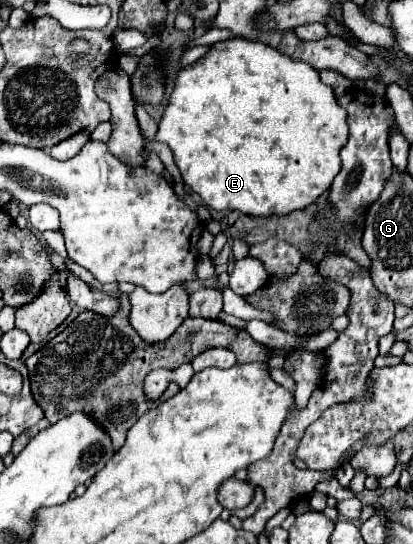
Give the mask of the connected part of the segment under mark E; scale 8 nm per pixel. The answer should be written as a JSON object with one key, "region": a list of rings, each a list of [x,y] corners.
{"region":[[[235,37],[211,45],[203,59],[177,73],[175,89],[159,121],[155,139],[171,147],[183,181],[207,207],[267,217],[305,209],[327,191],[341,169],[339,151],[347,141],[347,123],[333,89],[319,79],[319,73],[311,65],[293,61],[261,41]]]}

